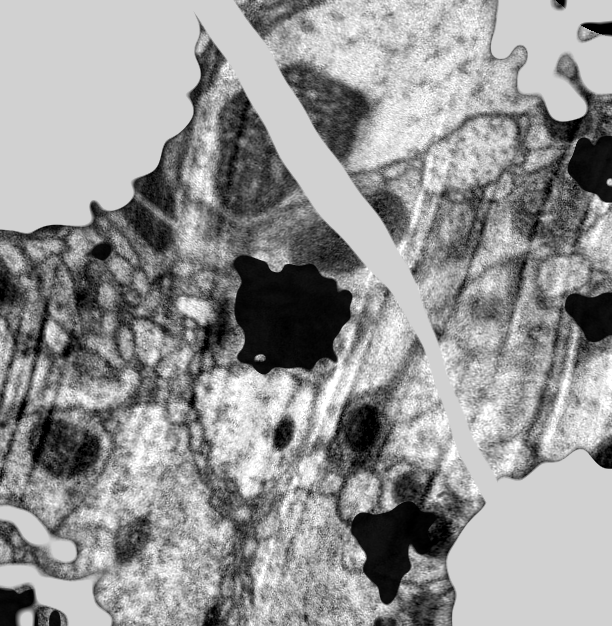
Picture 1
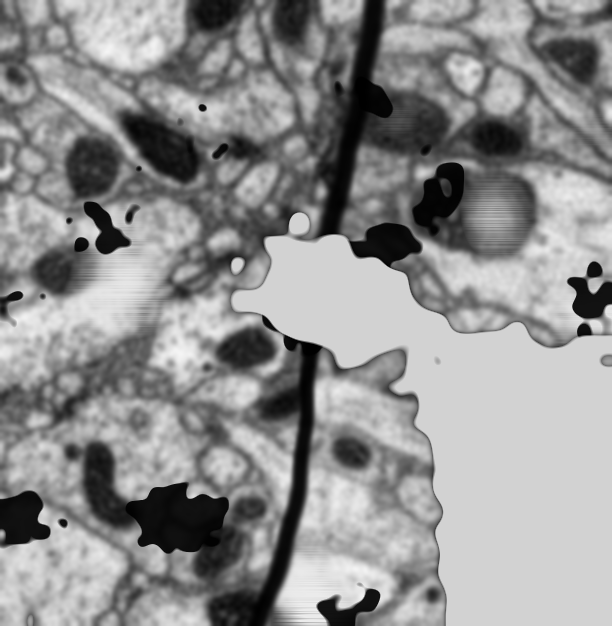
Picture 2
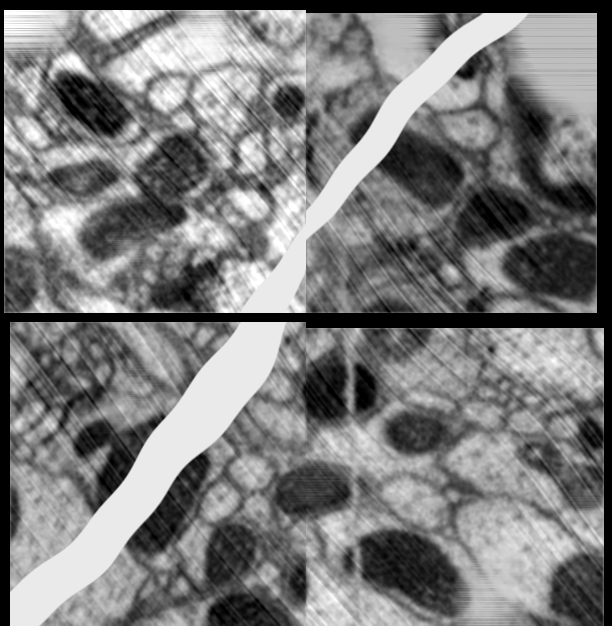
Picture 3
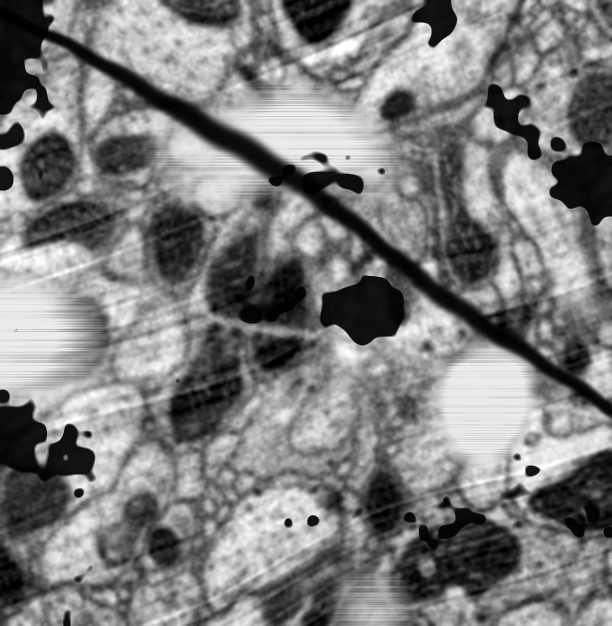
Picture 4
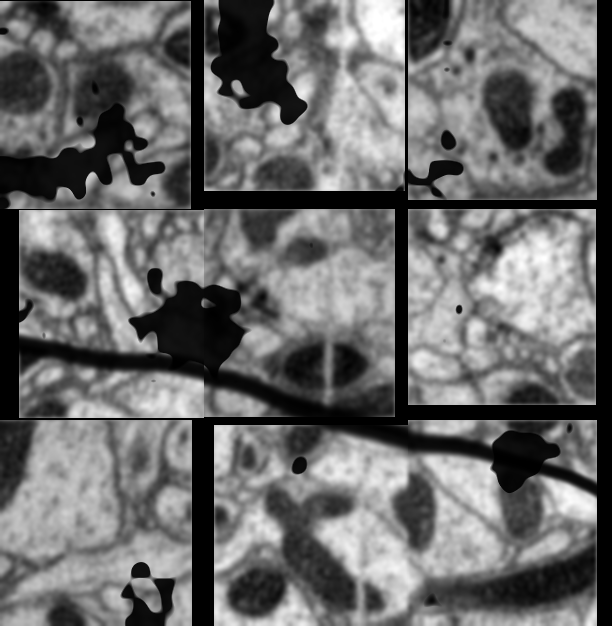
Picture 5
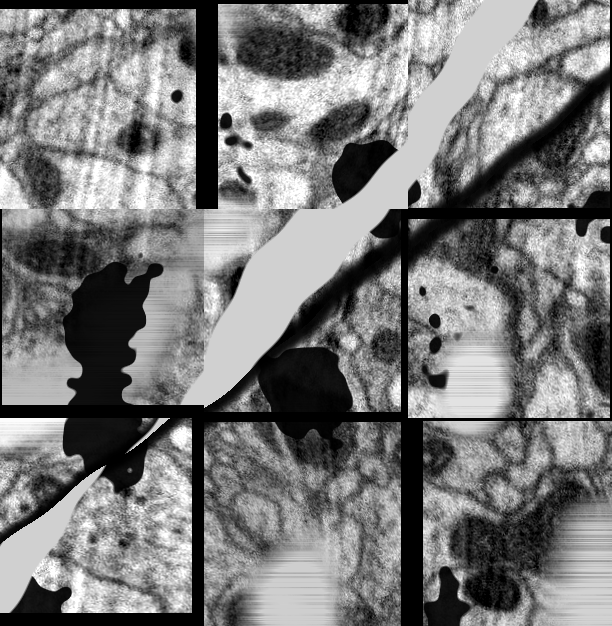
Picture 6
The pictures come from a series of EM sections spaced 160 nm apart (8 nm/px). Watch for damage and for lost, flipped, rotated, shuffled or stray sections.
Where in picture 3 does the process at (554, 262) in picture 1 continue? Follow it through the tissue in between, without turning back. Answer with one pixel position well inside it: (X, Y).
(417, 501)

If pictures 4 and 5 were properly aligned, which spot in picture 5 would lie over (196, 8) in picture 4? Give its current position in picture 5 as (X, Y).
(2, 478)

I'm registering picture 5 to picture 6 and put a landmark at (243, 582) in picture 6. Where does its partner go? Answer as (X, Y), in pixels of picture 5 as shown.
(418, 54)

